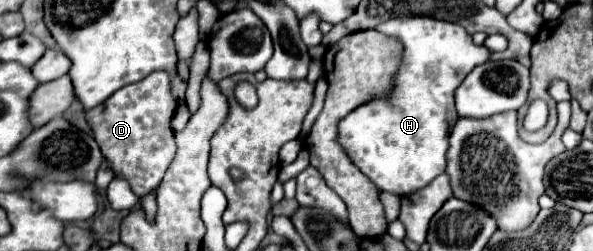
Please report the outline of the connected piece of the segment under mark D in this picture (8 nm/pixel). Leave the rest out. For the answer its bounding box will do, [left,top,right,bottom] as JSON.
[86,71,176,197]

